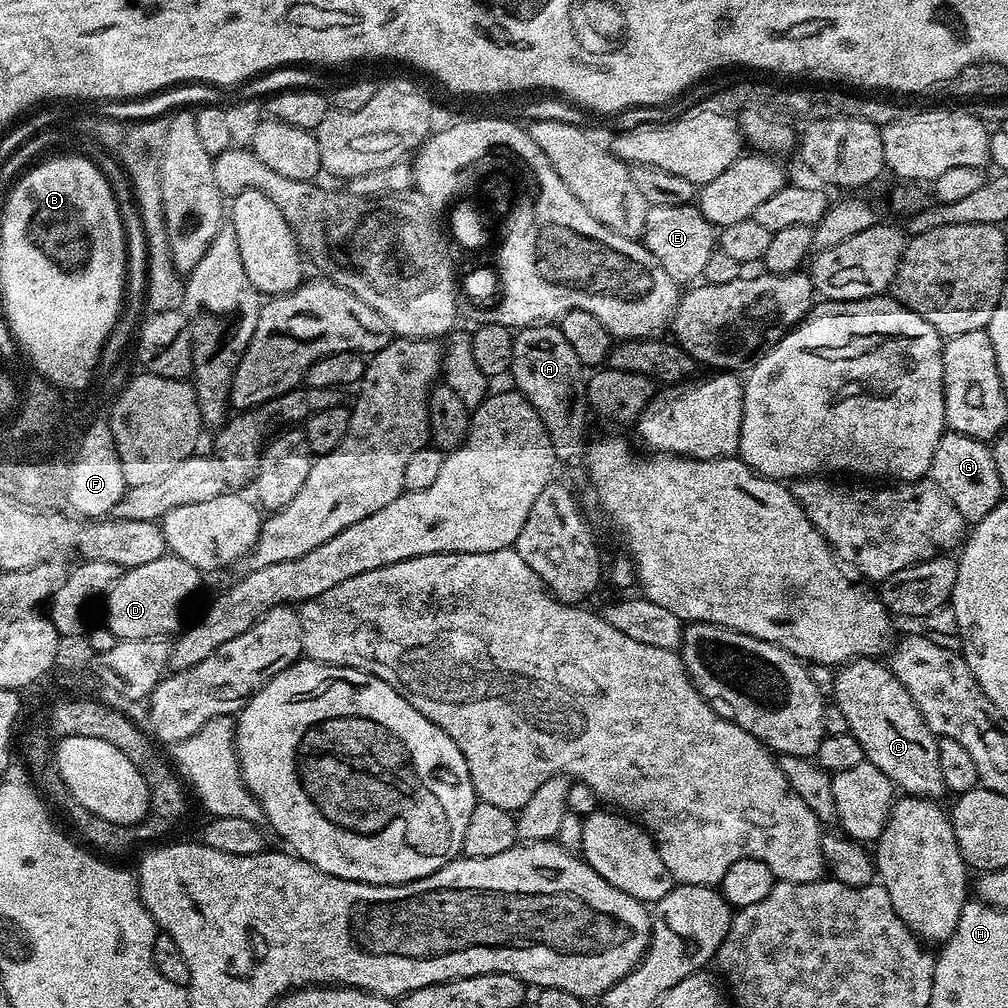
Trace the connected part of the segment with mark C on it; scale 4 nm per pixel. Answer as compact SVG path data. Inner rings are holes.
M857 658L843 665L835 673L834 703L840 707L842 714L846 714L848 731L861 744L867 763L878 766L878 770L882 770L882 774L886 774L901 793L940 798L940 795L945 795L946 789L938 766L938 737L928 729L918 706L914 706L914 698L910 698L902 682L898 682L891 667L880 663L884 662L876 658Z

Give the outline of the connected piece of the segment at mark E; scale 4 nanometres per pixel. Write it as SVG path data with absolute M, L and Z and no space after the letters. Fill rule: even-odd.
M690 203L682 206L649 207L642 243L650 250L650 254L654 254L658 266L662 266L662 270L666 270L672 280L696 282L703 277L718 240L712 223L701 214L695 203Z

